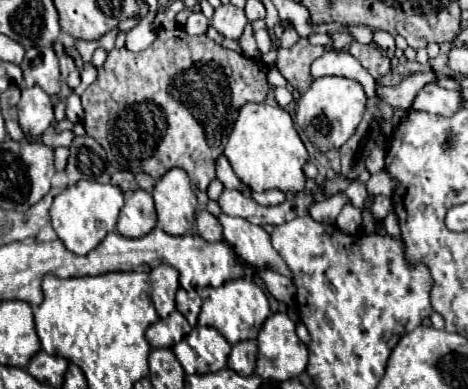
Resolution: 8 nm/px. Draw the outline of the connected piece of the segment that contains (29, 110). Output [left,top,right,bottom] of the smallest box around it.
[16,85,54,137]

